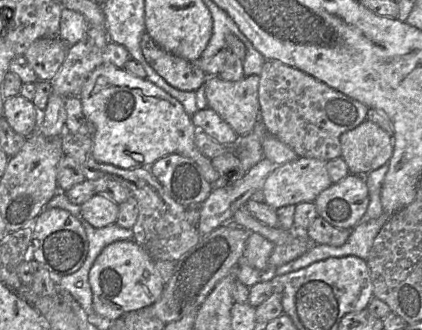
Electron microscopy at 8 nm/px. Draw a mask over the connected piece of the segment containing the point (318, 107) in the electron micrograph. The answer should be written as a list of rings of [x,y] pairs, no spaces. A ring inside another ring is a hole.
[[[266,60],[259,75],[260,122],[265,132],[289,146],[298,157],[329,161],[341,157],[340,136],[367,120],[368,107],[312,76],[277,60]]]

